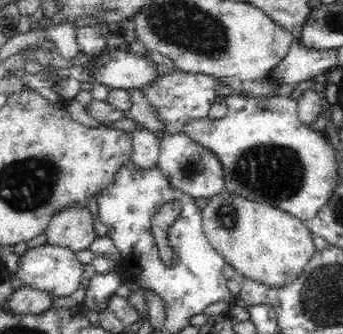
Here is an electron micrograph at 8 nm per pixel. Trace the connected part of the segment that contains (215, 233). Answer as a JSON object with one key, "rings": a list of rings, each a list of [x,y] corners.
{"rings":[[[223,190],[211,196],[205,208],[201,210],[202,227],[209,244],[223,256],[225,262],[236,270],[237,278],[252,278],[269,286],[285,286],[293,281],[305,269],[306,261],[315,252],[312,232],[307,228],[307,222],[291,216],[288,212],[263,204],[260,201],[249,200],[239,193]]]}

